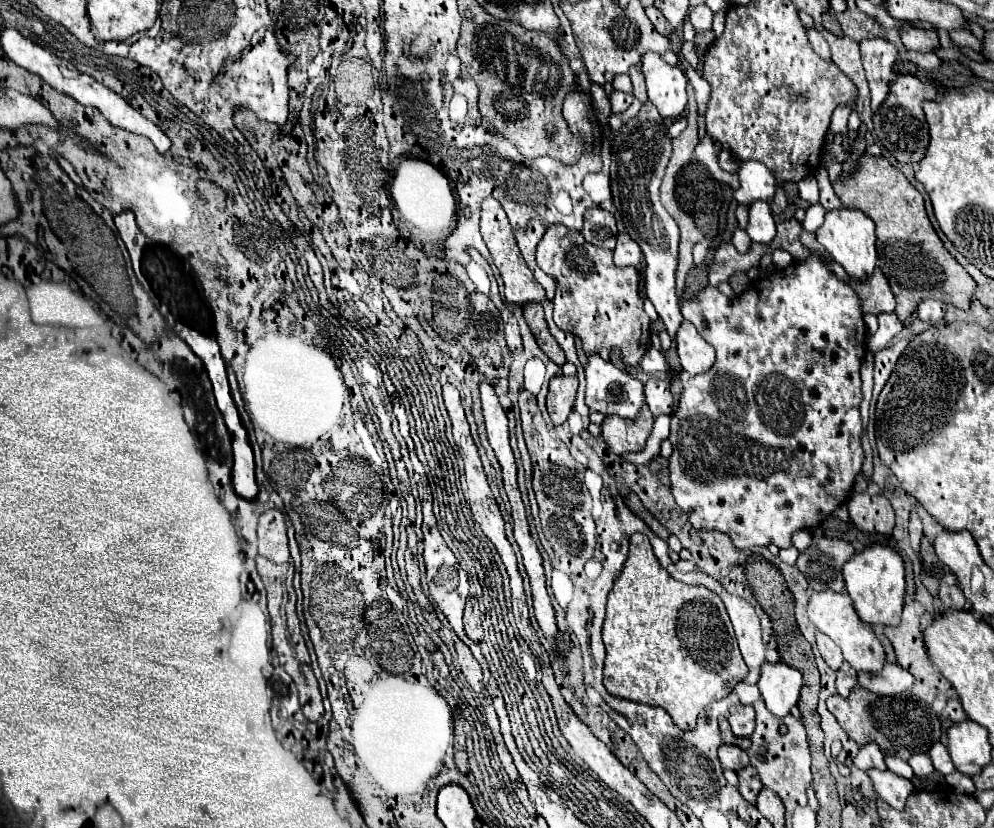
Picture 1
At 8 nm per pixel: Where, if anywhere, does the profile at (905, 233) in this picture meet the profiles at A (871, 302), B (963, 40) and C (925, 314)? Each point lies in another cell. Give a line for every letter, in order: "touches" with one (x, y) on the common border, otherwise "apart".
A: touches (889, 286)
B: apart
C: touches (930, 298)

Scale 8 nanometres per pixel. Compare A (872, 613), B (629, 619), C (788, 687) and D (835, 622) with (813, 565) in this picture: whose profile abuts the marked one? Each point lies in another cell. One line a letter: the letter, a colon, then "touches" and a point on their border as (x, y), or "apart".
A: touches (842, 572)
B: apart
C: apart
D: touches (829, 590)

